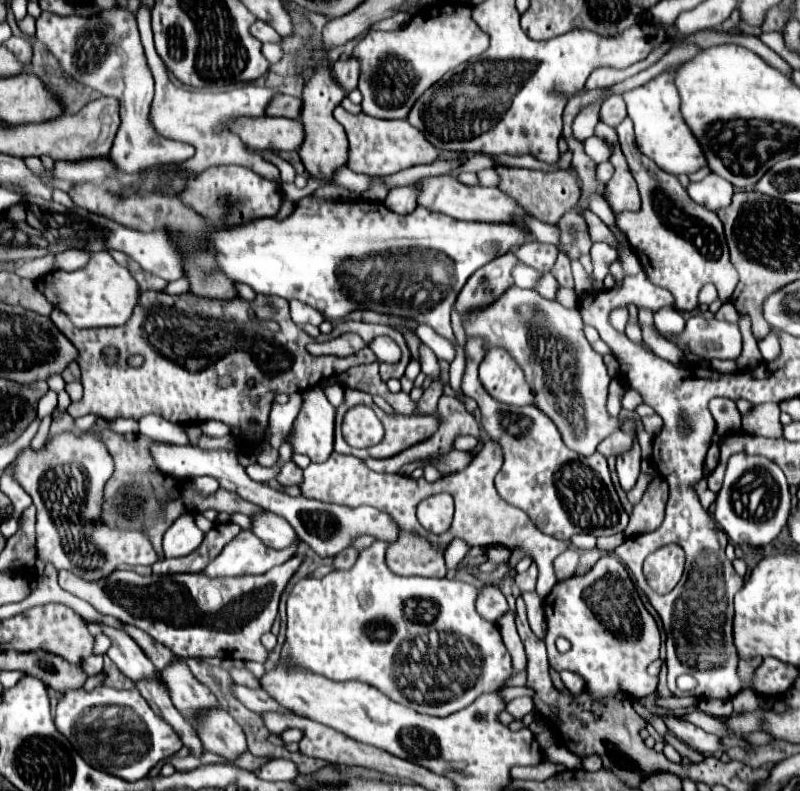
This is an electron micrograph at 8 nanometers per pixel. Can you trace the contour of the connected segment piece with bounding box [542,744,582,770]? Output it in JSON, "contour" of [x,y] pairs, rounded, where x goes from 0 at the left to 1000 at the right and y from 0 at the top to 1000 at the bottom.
{"contour":[[[690,941],[690,943],[680,946],[678,956],[680,956],[680,961],[693,963],[693,966],[705,966],[713,973],[725,973],[728,971],[728,958],[718,956],[713,948],[708,948],[708,946],[698,943],[698,941]]]}

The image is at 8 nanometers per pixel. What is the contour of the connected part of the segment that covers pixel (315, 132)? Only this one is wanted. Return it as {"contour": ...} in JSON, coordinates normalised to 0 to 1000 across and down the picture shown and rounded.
{"contour":[[[403,73],[393,83],[393,94],[380,104],[378,111],[378,139],[375,139],[375,154],[380,159],[380,180],[373,187],[373,197],[385,212],[390,223],[398,225],[413,225],[420,212],[433,210],[433,197],[435,197],[435,177],[430,169],[430,162],[418,152],[415,139],[428,129],[433,119],[428,111],[418,104],[410,76]]]}

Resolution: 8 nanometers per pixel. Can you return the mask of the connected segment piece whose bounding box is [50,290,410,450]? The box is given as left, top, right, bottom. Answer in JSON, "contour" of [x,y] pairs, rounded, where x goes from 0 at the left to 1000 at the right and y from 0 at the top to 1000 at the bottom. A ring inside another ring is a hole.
{"contour":[[[185,367],[185,369],[175,369],[170,389],[165,394],[165,399],[160,402],[158,410],[153,412],[143,412],[143,415],[115,415],[115,417],[100,417],[93,415],[88,410],[88,405],[83,405],[73,392],[65,392],[63,397],[65,410],[95,437],[98,442],[98,463],[103,470],[103,485],[105,485],[105,501],[98,508],[90,508],[85,513],[85,523],[90,528],[98,526],[108,526],[108,523],[120,523],[128,528],[168,528],[175,531],[183,523],[198,523],[213,534],[223,534],[223,536],[250,536],[258,531],[275,531],[280,536],[290,539],[290,549],[298,554],[300,566],[308,569],[310,566],[310,556],[308,556],[308,541],[313,534],[323,534],[325,539],[335,536],[335,521],[338,521],[338,511],[343,506],[345,498],[368,498],[368,496],[380,496],[405,480],[410,480],[413,475],[423,475],[428,470],[433,470],[440,463],[448,460],[465,460],[470,455],[470,448],[460,440],[460,435],[465,432],[468,425],[488,425],[503,442],[503,453],[493,460],[483,460],[475,458],[475,475],[478,480],[488,480],[488,478],[503,478],[505,468],[513,458],[513,445],[508,440],[508,432],[503,430],[503,422],[498,422],[495,417],[478,412],[478,410],[458,410],[458,407],[443,407],[443,405],[430,405],[430,407],[420,407],[418,420],[413,425],[403,425],[403,427],[388,427],[383,420],[378,420],[363,402],[360,394],[360,382],[350,374],[340,374],[333,377],[328,372],[323,372],[315,382],[308,382],[303,377],[290,377],[290,379],[263,379],[263,377],[253,377],[245,374],[240,369],[230,369],[230,372],[208,372],[208,369],[198,369],[198,367]],[[333,379],[338,379],[343,387],[348,387],[348,394],[340,397],[333,389]],[[330,407],[345,407],[348,417],[333,417],[328,410]],[[430,420],[445,420],[453,425],[453,430],[458,432],[458,437],[445,445],[443,450],[433,450],[433,453],[423,453],[423,450],[388,450],[383,445],[383,435],[393,432],[393,430],[413,430],[420,427]],[[143,440],[145,442],[145,463],[138,463],[133,458],[133,442]],[[163,448],[178,448],[183,453],[180,463],[175,465],[165,465],[160,463],[158,453]],[[275,478],[290,478],[293,485],[288,488],[273,488]]]}

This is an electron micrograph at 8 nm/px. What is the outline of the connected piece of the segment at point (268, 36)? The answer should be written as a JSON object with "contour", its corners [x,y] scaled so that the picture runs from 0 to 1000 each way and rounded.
{"contour":[[[320,25],[315,33],[313,33],[313,43],[320,48],[320,51],[325,51],[328,56],[330,53],[343,53],[343,56],[348,56],[353,48],[348,46],[348,40],[343,40],[343,35],[338,35],[335,30],[328,30],[328,25]]]}

